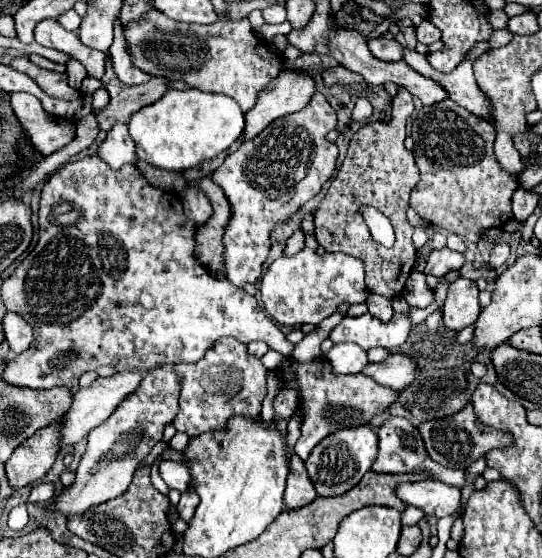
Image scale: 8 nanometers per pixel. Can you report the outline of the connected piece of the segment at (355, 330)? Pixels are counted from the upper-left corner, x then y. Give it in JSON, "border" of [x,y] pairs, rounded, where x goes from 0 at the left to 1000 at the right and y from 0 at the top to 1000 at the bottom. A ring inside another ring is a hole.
{"border":[[[670,563],[662,570],[633,570],[618,591],[611,591],[607,606],[622,613],[655,613],[670,627],[703,620],[718,631],[729,631],[755,602],[758,577],[747,566],[725,566],[718,577],[703,577],[685,563]]]}

